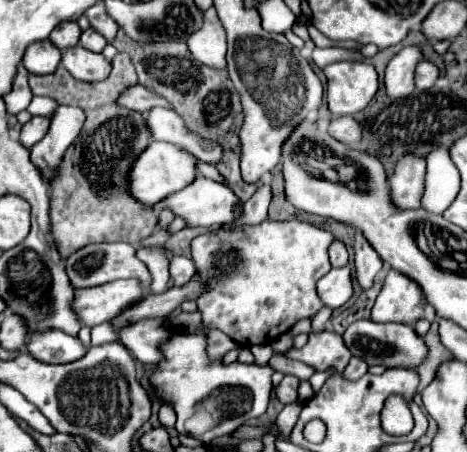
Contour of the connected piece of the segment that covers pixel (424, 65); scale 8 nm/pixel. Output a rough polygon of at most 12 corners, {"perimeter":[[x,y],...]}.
{"perimeter":[[421,60],[415,68],[415,86],[429,90],[439,76],[437,66]]}

